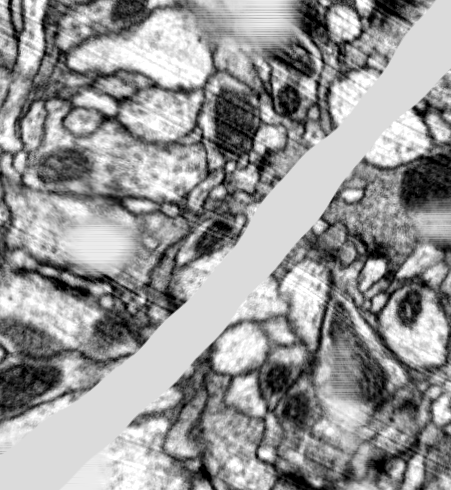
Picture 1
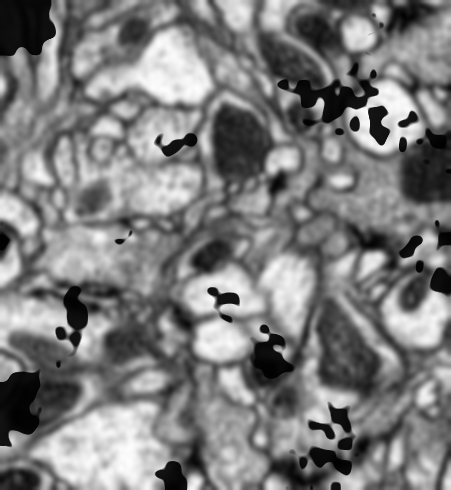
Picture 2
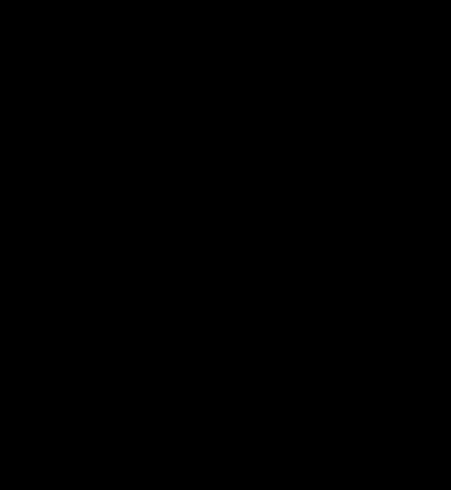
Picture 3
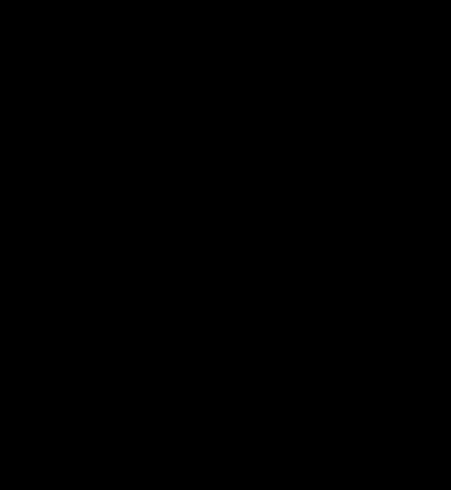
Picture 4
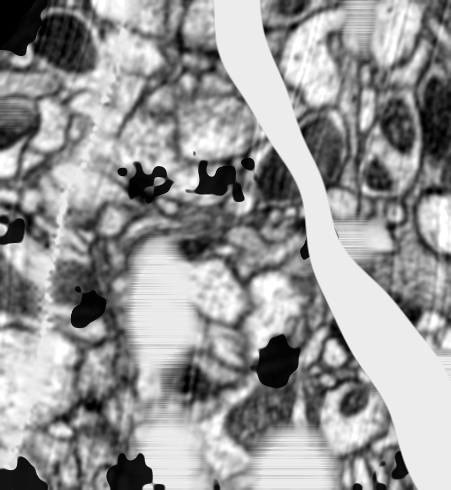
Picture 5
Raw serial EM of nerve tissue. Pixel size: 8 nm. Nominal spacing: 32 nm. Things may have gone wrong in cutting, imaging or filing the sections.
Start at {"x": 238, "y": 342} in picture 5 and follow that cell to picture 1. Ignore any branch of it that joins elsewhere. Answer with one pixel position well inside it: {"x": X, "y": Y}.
{"x": 279, "y": 329}

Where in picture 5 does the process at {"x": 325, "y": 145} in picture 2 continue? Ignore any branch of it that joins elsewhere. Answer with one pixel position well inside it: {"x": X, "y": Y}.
{"x": 396, "y": 214}

